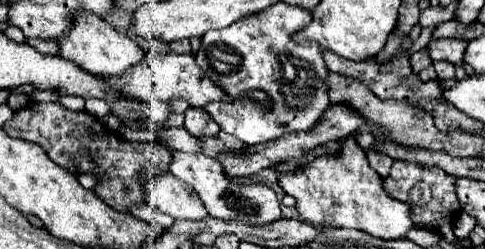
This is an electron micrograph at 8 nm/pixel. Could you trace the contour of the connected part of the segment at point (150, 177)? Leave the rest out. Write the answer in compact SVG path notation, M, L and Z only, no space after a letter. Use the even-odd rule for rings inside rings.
M140 174L142 184L146 188L146 198L160 212L172 216L174 220L202 220L208 216L202 200L190 188L190 184L166 174Z

